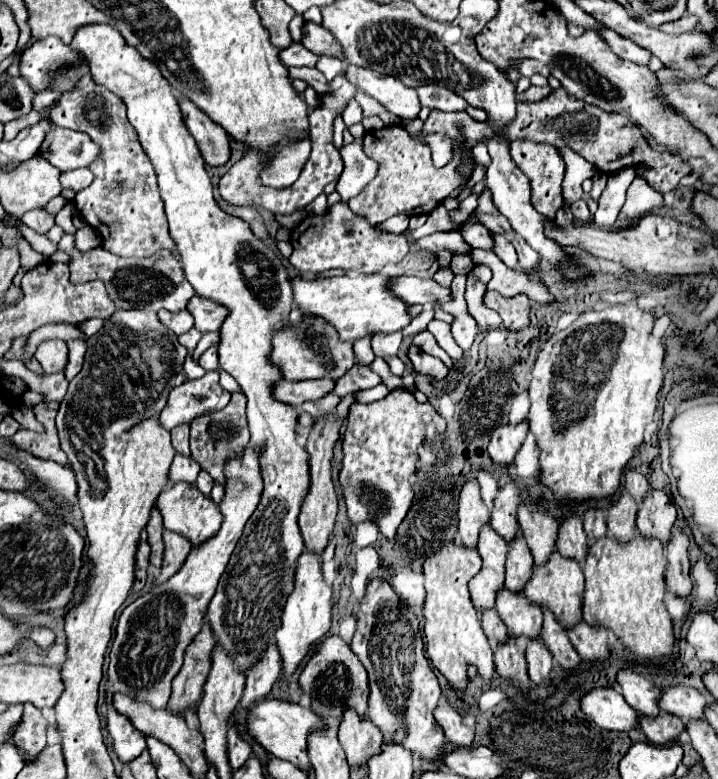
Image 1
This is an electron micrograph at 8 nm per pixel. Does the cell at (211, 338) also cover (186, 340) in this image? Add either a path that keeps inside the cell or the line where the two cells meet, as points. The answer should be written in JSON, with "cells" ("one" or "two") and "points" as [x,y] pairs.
{"cells":"two","points":[[191,354],[194,352],[198,342],[200,341],[203,335]]}

